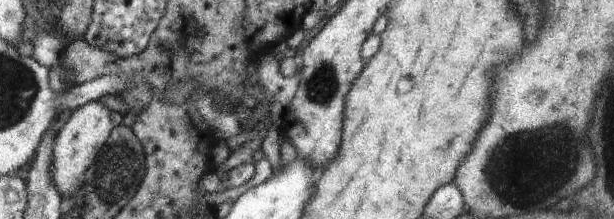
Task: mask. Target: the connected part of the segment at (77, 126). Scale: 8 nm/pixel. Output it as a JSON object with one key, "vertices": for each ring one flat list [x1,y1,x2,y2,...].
{"vertices":[[91,101,72,112,71,117,61,130,58,131,53,146,53,160,51,160,51,180,63,200,72,199,81,191,84,174,93,164,109,135,112,125,109,117,110,110,101,102]]}

